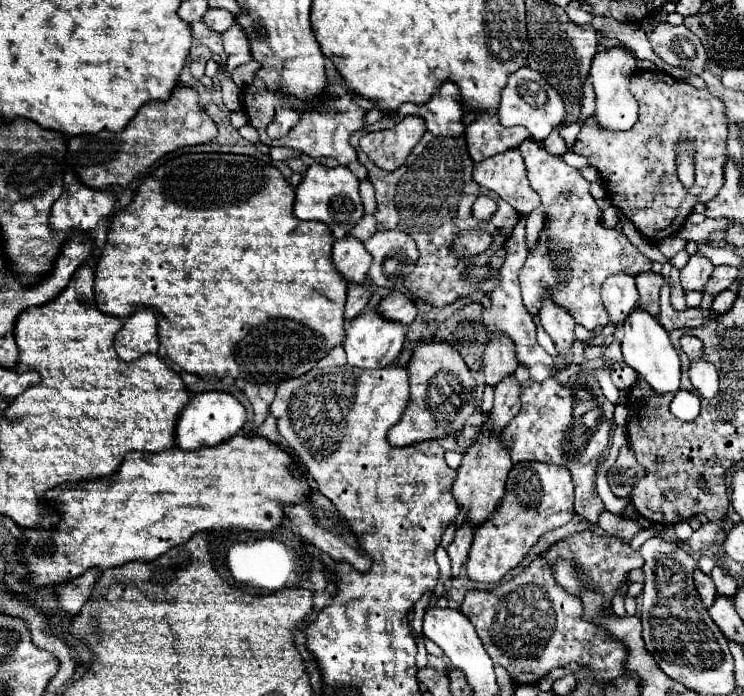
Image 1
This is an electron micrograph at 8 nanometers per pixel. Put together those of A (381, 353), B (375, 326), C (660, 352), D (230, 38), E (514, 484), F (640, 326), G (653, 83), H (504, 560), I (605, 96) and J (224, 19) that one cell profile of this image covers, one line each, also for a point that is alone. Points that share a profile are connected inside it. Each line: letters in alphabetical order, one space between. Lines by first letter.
A B
C F
D
E H
G
I
J

